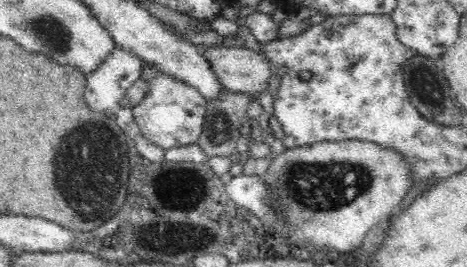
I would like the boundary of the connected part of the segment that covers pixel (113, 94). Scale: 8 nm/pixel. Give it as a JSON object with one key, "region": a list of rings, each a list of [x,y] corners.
{"region":[[[116,46],[105,62],[87,76],[85,100],[95,112],[121,108],[121,100],[127,90],[141,79],[144,62],[135,54]]]}

